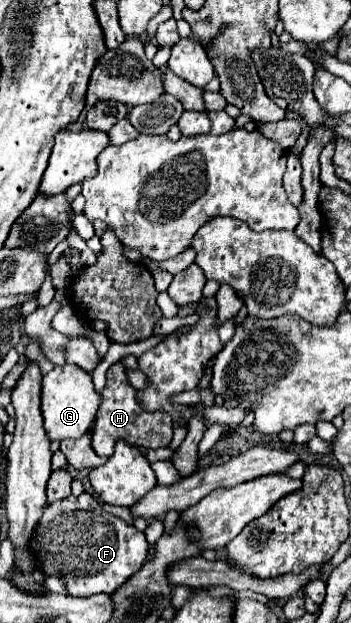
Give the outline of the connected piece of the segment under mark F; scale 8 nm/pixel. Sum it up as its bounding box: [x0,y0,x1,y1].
[29,491,149,597]

